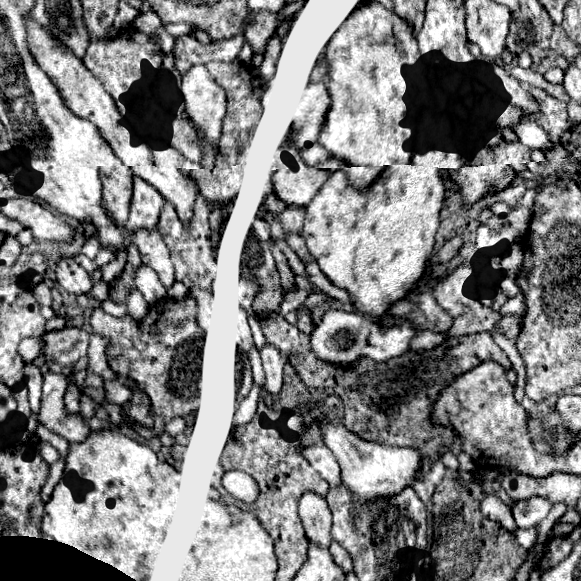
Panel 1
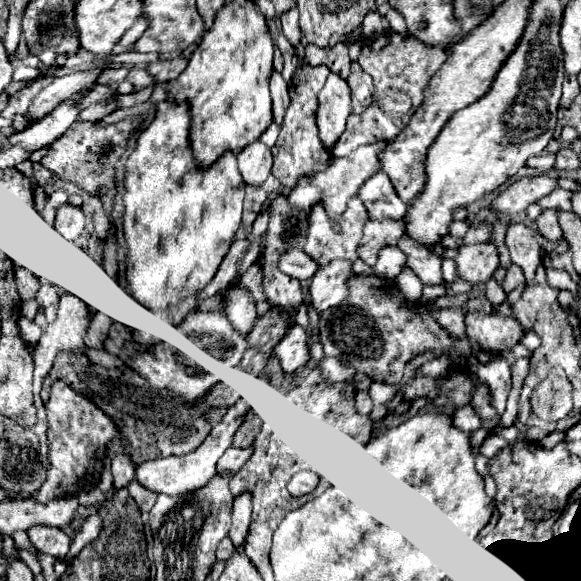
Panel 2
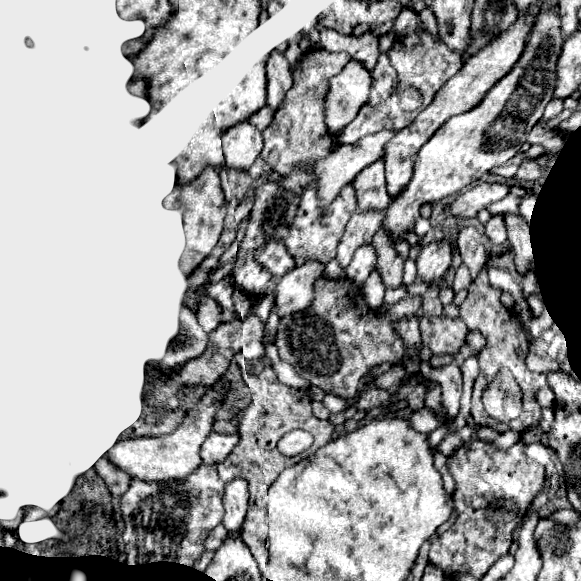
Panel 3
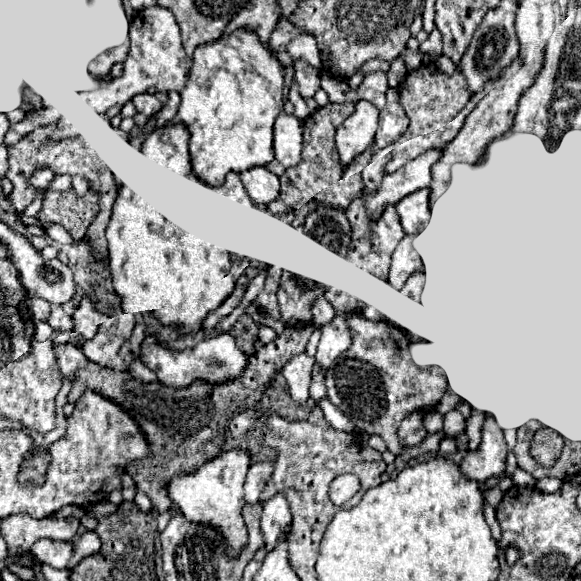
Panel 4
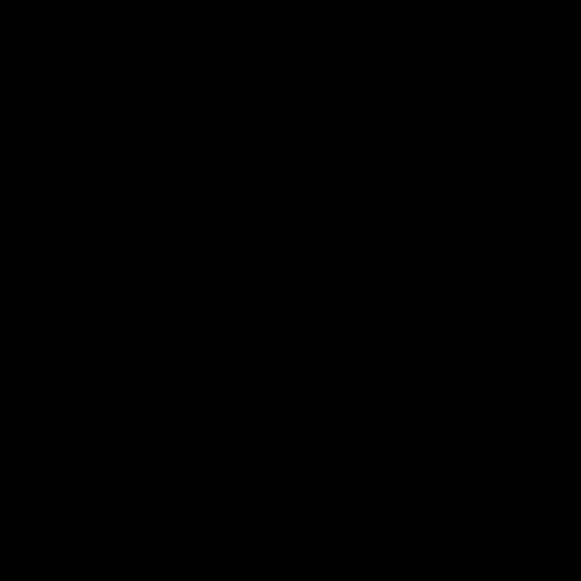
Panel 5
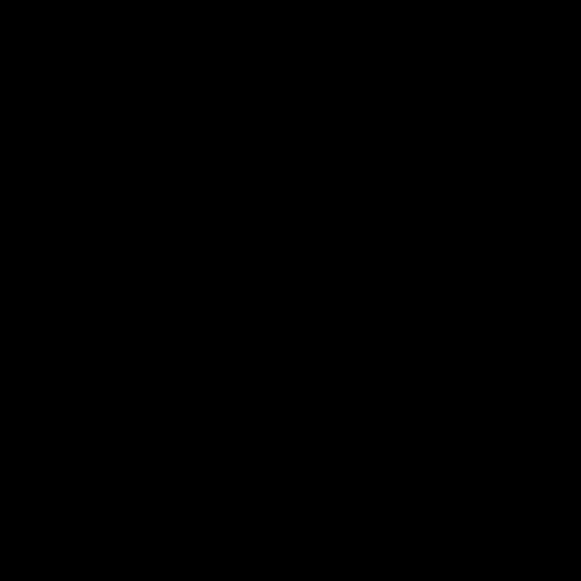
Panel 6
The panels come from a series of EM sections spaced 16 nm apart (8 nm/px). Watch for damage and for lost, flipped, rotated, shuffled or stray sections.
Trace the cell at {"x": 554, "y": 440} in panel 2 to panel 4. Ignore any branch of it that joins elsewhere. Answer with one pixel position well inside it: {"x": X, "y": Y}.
{"x": 546, "y": 485}

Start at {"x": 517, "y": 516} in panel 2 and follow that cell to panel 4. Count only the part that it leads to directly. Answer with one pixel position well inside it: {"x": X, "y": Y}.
{"x": 553, "y": 537}

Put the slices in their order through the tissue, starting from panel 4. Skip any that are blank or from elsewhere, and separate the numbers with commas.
4, 1, 3, 2

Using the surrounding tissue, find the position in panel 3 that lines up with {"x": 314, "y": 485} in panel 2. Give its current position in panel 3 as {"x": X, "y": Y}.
{"x": 308, "y": 444}

